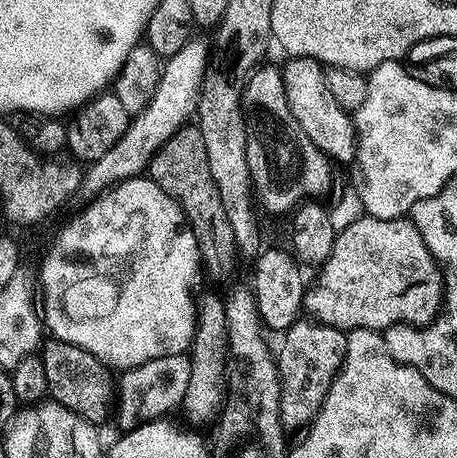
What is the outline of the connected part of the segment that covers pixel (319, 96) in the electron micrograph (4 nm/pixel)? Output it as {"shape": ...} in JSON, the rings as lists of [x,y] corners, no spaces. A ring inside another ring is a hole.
{"shape":[[[295,56],[286,59],[286,61],[286,64],[283,64],[282,72],[287,90],[287,100],[299,126],[303,126],[307,138],[311,138],[311,142],[315,142],[315,146],[319,146],[321,153],[328,156],[330,161],[336,162],[338,165],[340,165],[339,163],[349,164],[352,160],[354,163],[359,156],[357,125],[354,117],[341,108],[339,102],[335,102],[335,94],[331,94],[331,86],[327,86],[326,65],[320,64],[315,58],[307,58],[306,56]]]}

